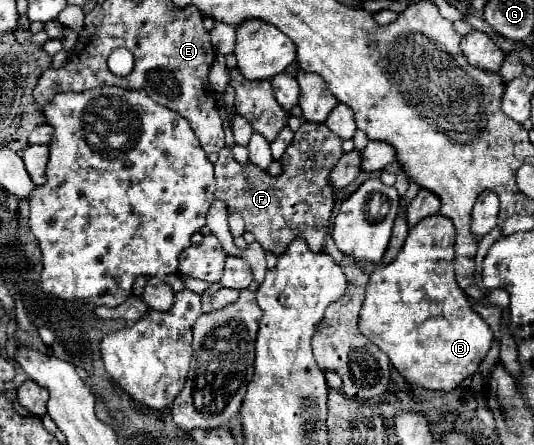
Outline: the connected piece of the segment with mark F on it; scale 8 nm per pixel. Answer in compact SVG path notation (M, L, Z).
M305 120L281 158L283 172L279 176L271 176L255 164L237 162L231 148L225 146L215 164L215 198L227 204L229 214L239 214L245 220L245 230L251 232L265 250L281 254L293 238L303 236L307 244L319 252L325 244L325 232L335 204L335 188L329 176L343 156L341 146L343 140L325 124Z

